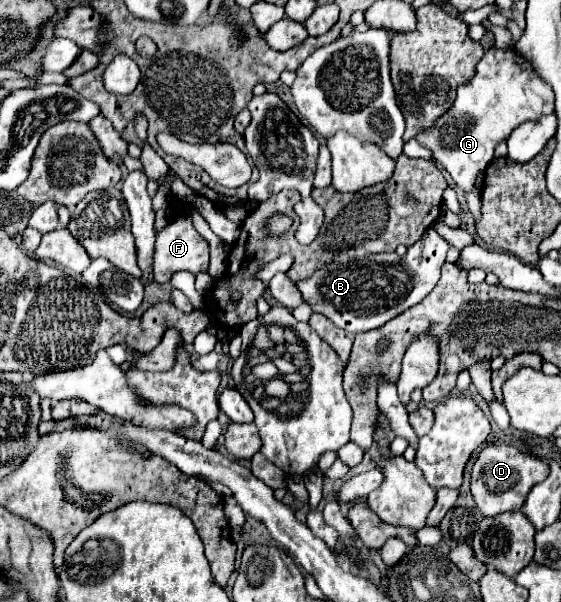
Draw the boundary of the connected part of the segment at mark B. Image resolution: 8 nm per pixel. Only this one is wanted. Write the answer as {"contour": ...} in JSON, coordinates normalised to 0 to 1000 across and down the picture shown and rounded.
{"contour":[[[763,379],[763,385],[756,385],[756,392],[734,405],[720,425],[709,425],[706,419],[677,419],[652,422],[649,429],[635,429],[617,439],[588,435],[545,465],[531,468],[531,475],[556,518],[581,525],[585,512],[585,532],[595,542],[667,548],[720,515],[742,508],[770,485],[784,462],[795,419],[795,399],[788,399],[774,379]]]}

